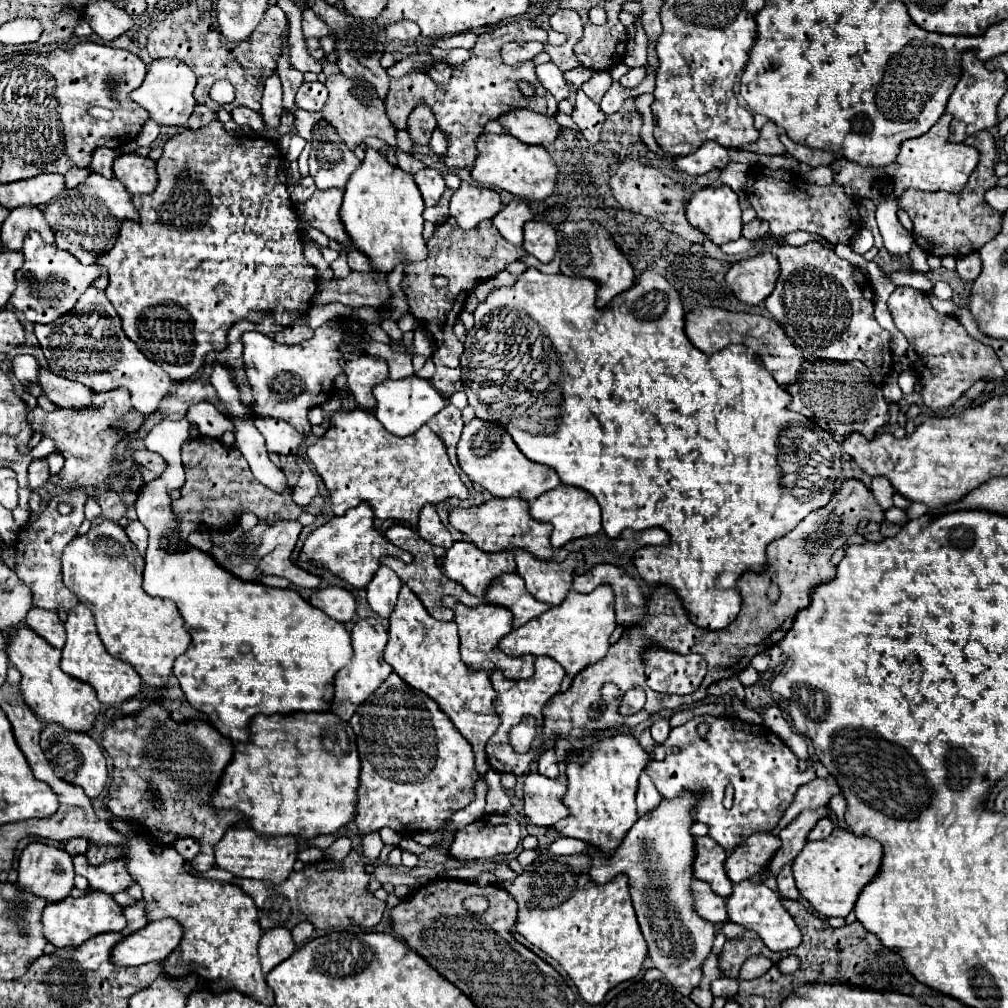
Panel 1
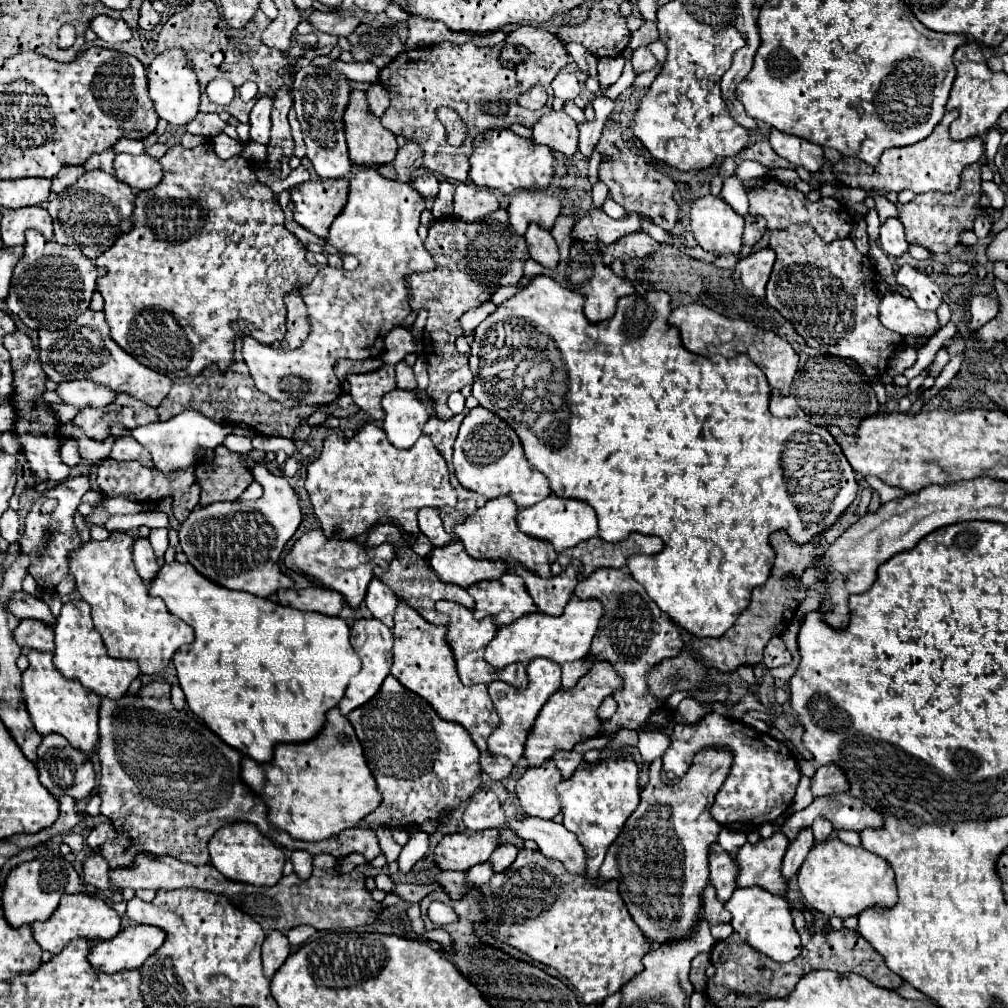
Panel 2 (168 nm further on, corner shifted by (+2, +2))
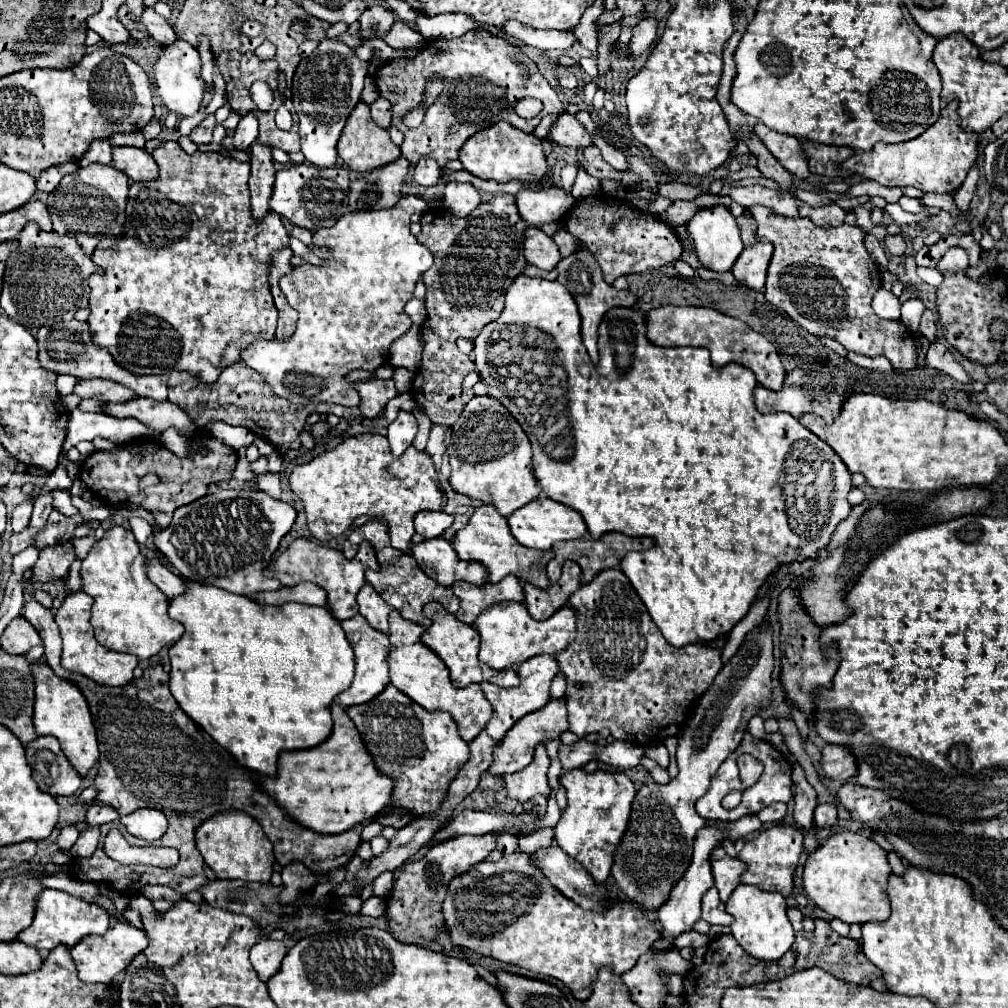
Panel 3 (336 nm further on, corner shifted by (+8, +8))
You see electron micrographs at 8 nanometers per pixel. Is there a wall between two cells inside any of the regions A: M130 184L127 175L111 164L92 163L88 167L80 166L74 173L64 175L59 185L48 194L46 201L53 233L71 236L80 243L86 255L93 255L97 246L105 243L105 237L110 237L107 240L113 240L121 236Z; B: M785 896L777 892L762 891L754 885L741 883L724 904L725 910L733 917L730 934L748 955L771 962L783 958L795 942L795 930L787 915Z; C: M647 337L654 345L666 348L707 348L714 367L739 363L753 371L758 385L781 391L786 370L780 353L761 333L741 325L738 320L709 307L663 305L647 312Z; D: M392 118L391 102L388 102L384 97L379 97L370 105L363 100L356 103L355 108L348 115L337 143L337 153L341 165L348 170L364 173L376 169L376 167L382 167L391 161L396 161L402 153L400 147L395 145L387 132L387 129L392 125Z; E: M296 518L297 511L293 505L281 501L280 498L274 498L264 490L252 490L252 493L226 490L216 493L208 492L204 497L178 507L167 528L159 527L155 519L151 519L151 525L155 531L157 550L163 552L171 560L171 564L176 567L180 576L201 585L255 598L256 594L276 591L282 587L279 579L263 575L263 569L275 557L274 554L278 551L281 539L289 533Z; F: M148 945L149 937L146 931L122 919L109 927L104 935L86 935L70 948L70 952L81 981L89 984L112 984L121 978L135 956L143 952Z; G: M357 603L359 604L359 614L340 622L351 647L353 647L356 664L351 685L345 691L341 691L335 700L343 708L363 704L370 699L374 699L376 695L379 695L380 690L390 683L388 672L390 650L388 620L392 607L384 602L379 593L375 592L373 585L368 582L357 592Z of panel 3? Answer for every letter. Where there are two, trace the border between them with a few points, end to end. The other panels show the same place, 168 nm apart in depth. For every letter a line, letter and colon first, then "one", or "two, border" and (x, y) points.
A: one
B: one
C: one
D: two, border (369, 105), (369, 113), (372, 120), (386, 129)
E: one
F: one
G: two, border (359, 614), (374, 628), (387, 634)

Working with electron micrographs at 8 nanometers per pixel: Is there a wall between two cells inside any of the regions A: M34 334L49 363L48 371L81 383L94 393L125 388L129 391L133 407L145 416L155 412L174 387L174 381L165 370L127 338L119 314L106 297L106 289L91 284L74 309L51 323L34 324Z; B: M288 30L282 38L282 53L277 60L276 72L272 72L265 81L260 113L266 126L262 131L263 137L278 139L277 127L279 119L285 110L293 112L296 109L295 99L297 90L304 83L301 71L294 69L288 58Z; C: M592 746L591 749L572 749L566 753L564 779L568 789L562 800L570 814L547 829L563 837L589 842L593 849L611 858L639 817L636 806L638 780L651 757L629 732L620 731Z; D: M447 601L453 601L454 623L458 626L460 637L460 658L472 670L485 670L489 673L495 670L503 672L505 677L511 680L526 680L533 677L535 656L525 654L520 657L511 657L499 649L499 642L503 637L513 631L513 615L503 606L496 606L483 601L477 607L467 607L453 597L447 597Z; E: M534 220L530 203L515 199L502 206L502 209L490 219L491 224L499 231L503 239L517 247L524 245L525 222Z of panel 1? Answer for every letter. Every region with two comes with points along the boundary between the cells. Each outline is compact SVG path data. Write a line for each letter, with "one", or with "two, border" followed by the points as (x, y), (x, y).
A: one
B: two, border (276, 71), (282, 87), (281, 102), (284, 110)
C: one
D: one
E: one

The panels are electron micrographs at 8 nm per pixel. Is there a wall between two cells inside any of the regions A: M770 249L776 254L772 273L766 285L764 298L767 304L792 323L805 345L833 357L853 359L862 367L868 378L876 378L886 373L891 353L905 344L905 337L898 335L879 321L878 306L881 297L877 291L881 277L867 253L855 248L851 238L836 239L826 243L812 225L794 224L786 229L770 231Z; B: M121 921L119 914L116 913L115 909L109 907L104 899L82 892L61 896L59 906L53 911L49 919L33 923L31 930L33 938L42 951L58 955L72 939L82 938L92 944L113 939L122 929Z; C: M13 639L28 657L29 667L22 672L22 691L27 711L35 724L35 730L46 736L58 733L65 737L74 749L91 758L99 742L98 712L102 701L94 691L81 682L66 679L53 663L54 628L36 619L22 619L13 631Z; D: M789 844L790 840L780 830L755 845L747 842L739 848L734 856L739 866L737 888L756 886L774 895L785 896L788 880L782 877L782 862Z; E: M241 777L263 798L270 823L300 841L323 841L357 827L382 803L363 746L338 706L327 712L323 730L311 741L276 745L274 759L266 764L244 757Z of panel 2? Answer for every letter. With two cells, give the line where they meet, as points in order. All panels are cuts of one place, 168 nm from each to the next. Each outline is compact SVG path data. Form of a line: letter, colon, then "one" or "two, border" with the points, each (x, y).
A: one
B: one
C: two, border (24, 651), (34, 649), (36, 651), (52, 653)
D: one
E: one

